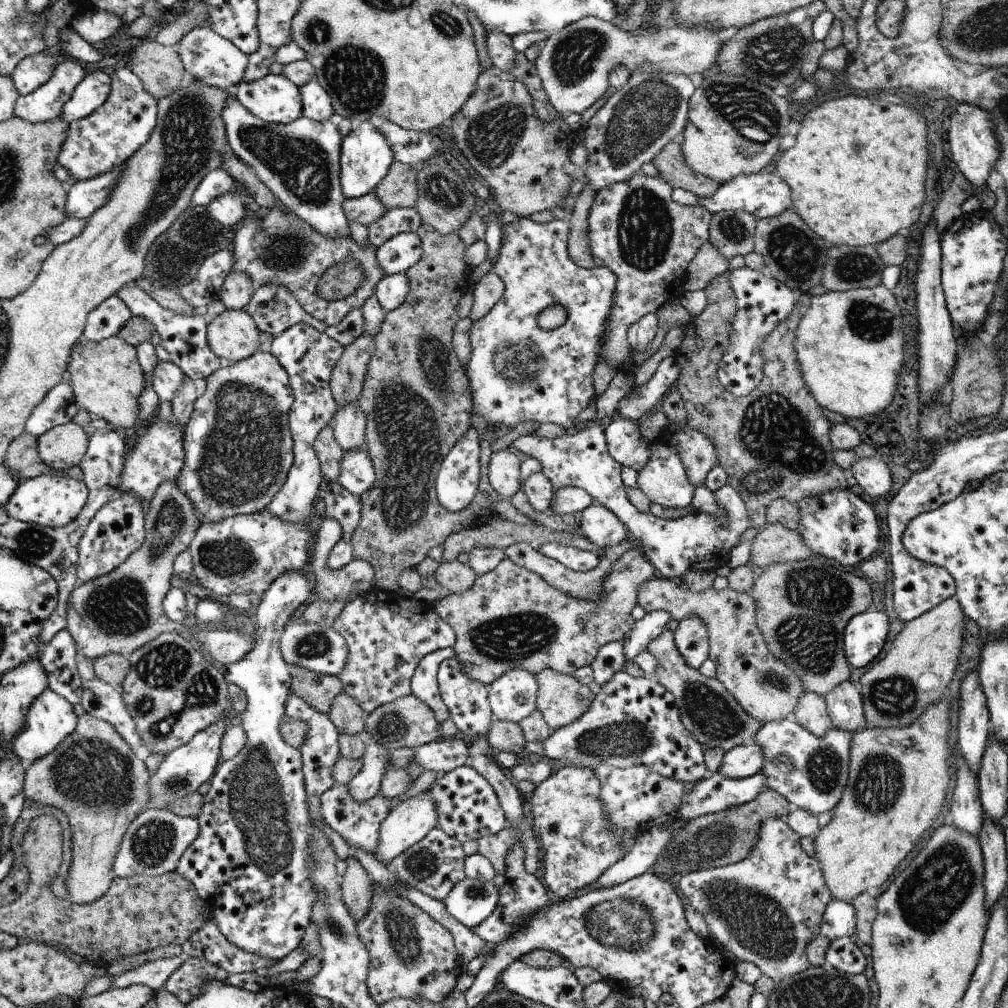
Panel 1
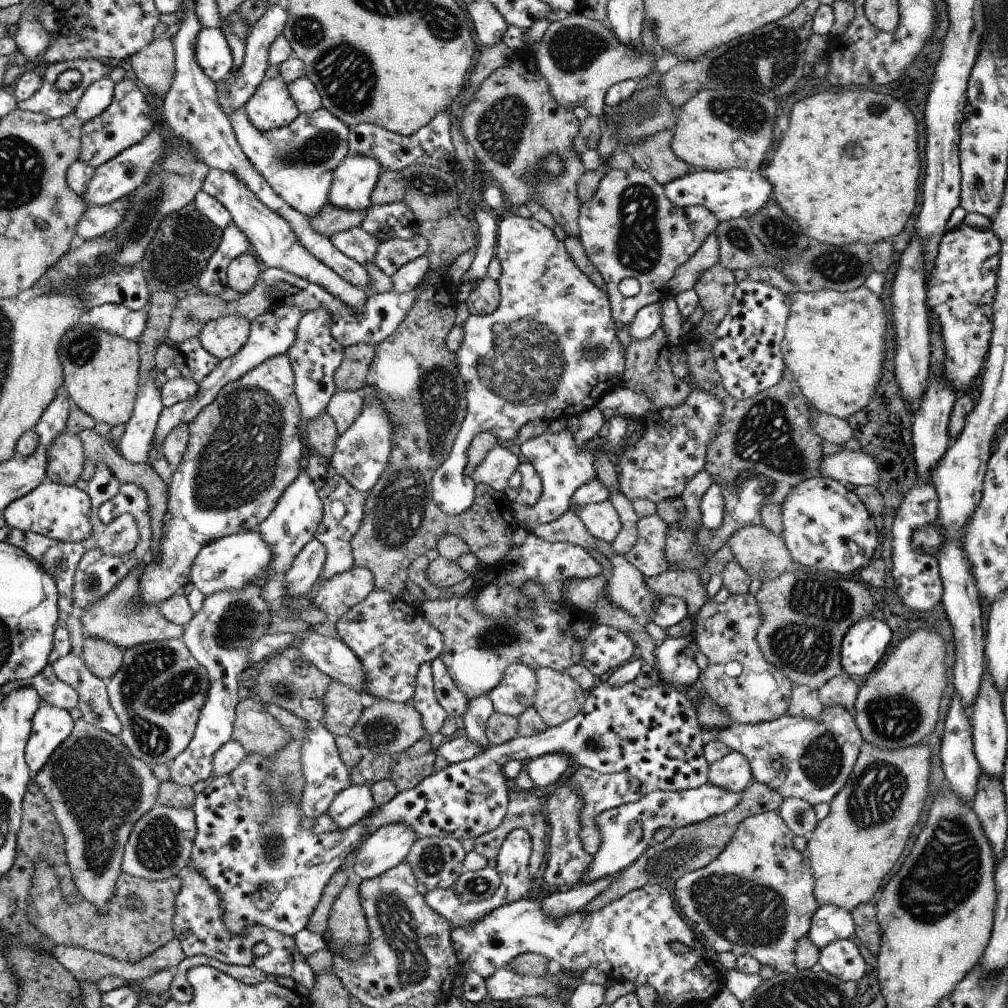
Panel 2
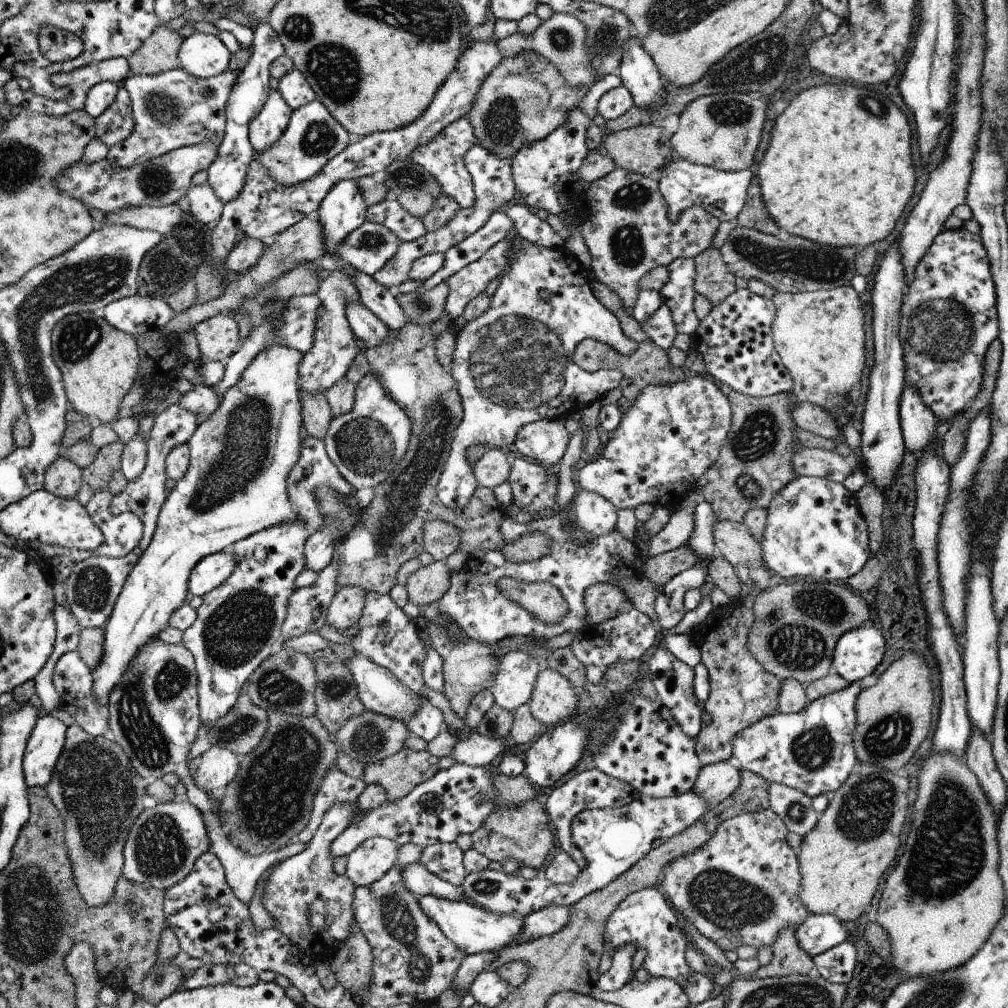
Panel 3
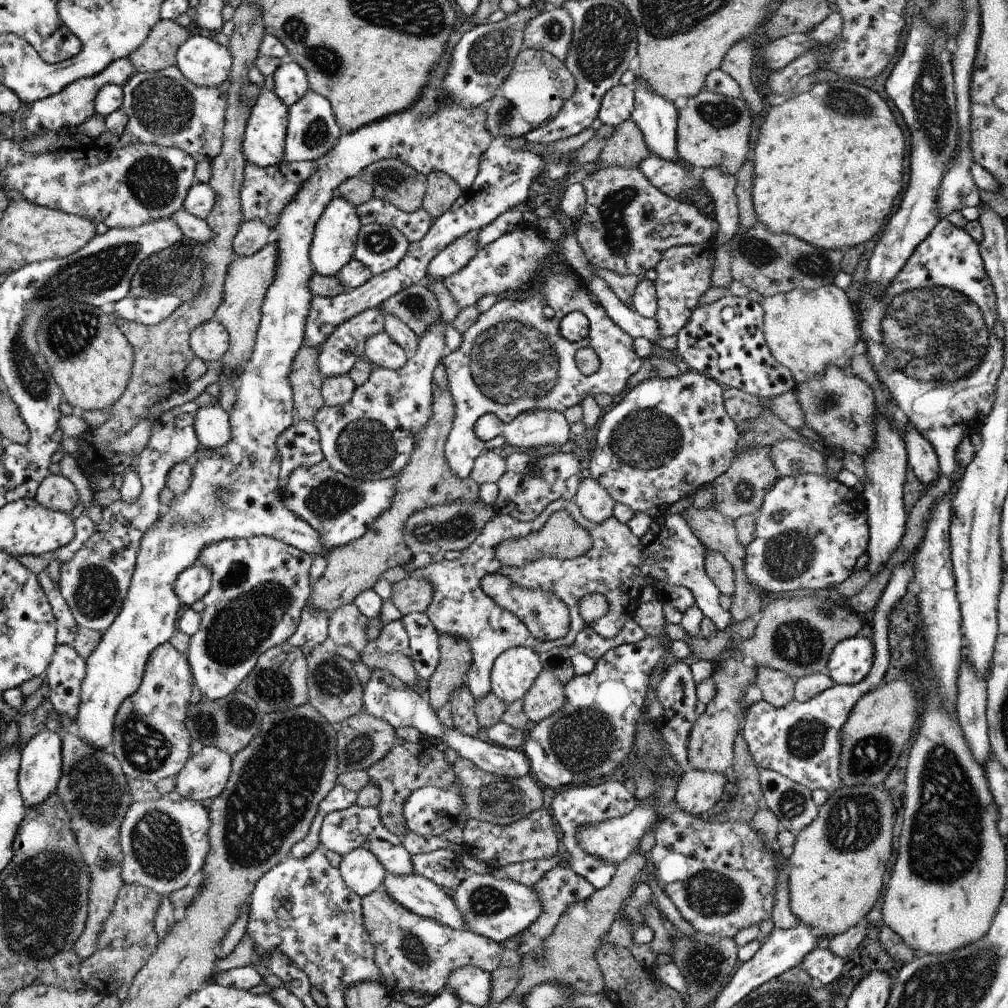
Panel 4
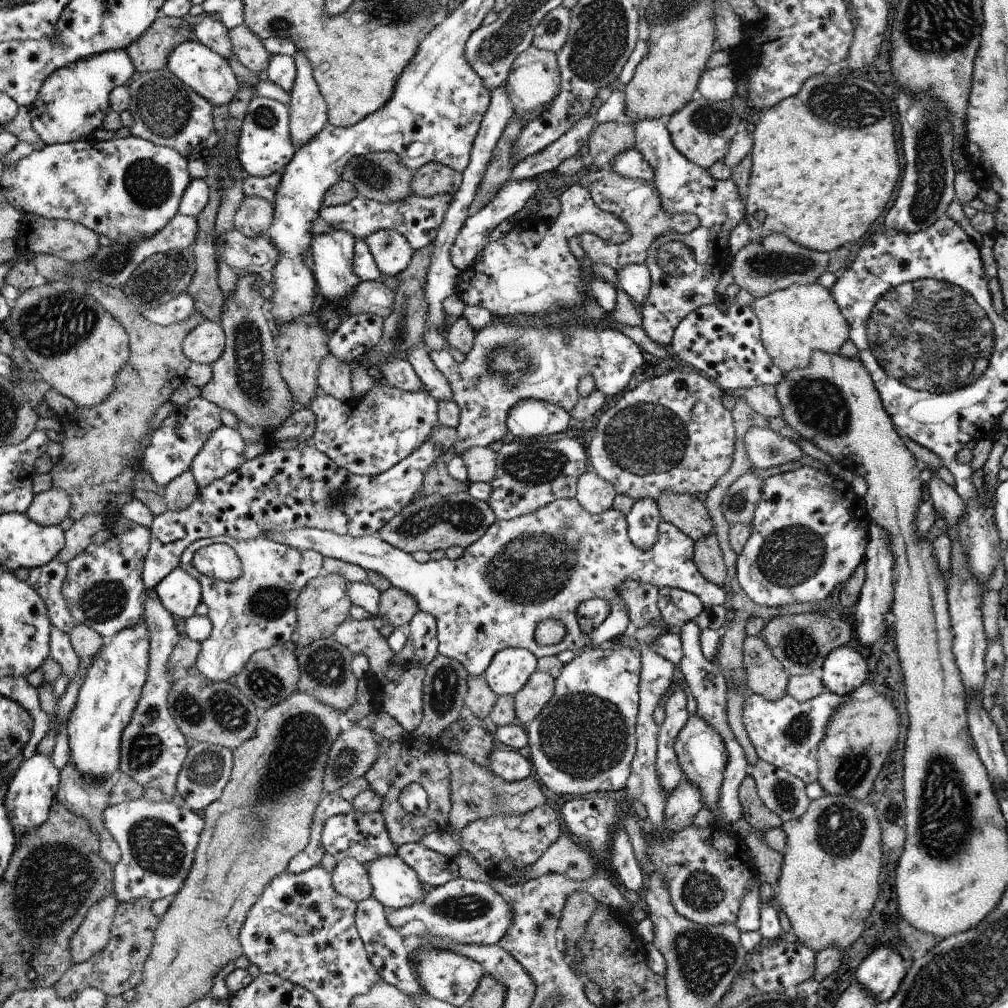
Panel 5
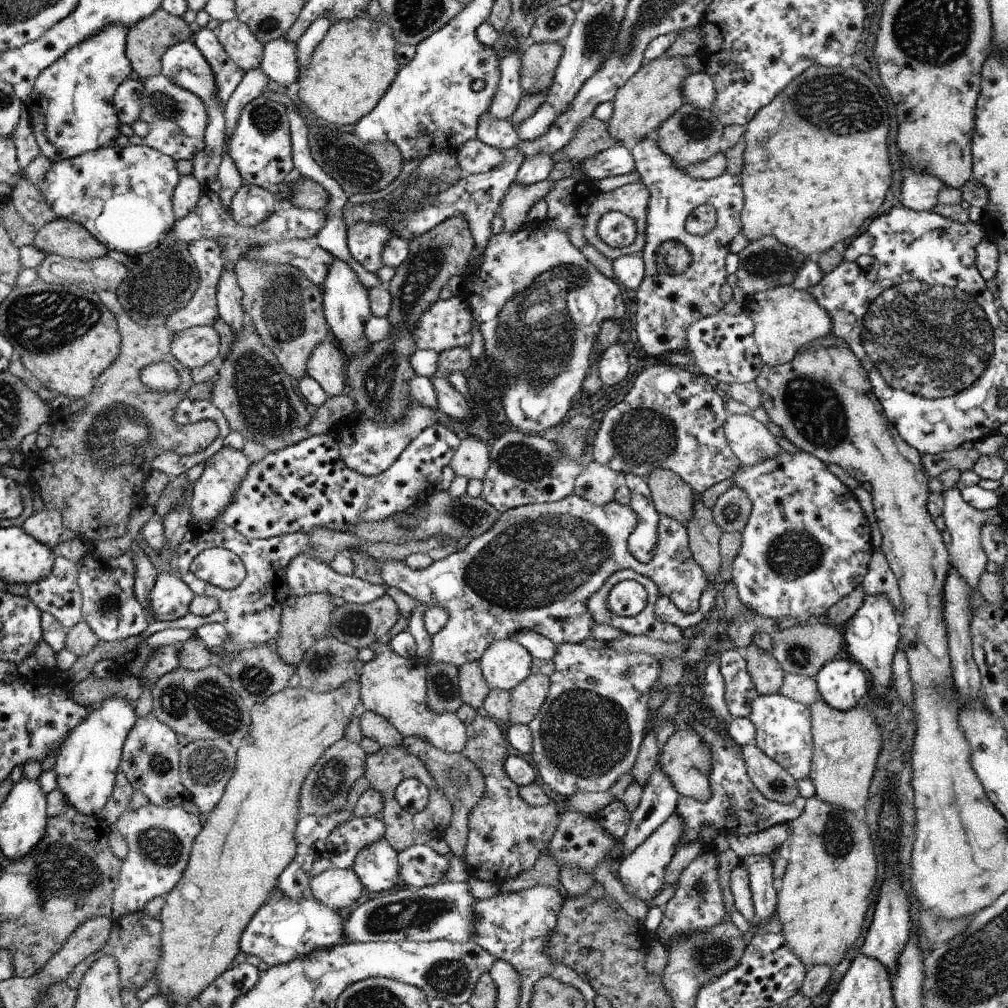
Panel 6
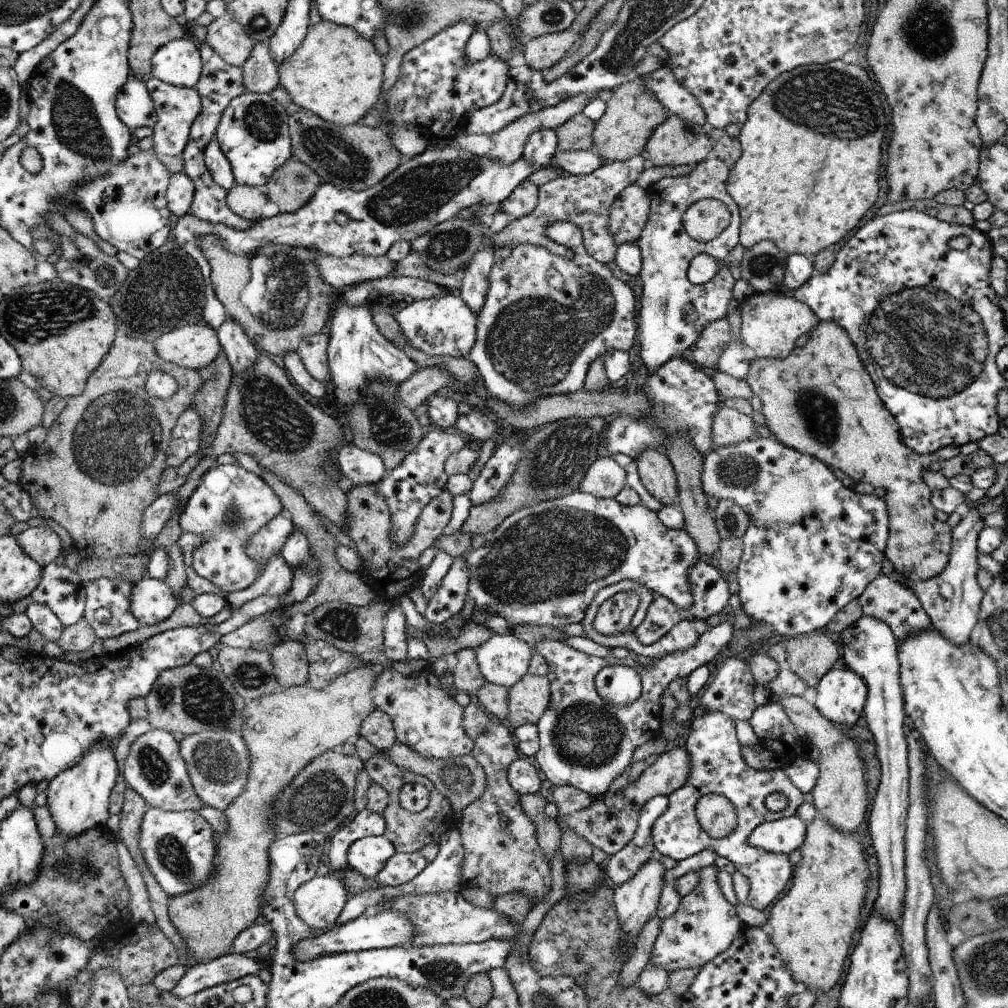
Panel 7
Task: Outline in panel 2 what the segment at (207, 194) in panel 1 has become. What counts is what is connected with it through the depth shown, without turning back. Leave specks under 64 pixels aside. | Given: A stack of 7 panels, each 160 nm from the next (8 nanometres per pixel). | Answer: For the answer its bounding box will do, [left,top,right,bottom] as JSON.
[202,169,368,311]

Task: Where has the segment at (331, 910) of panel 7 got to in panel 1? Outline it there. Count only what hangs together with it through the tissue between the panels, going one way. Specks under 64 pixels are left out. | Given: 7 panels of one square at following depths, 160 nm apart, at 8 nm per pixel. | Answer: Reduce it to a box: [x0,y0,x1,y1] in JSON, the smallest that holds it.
[373,792,437,867]

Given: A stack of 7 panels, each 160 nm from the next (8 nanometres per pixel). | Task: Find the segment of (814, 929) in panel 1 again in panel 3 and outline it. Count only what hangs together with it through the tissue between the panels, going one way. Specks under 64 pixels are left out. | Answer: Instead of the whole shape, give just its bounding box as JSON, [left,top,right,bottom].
[659,808,808,951]

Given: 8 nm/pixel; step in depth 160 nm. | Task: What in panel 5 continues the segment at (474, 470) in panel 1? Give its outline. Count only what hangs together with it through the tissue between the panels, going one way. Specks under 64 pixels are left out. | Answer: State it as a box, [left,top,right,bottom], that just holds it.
[429,316,648,482]

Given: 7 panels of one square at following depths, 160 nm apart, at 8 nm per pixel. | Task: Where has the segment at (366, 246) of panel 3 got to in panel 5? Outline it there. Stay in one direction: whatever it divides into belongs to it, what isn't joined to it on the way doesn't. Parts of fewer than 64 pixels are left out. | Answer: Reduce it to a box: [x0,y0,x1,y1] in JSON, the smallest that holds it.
[365,230,414,276]

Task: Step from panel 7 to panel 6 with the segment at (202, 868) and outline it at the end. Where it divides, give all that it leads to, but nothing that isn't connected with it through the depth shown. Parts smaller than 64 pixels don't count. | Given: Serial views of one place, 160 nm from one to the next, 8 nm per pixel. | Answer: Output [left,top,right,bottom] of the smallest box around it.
[112,803,201,919]

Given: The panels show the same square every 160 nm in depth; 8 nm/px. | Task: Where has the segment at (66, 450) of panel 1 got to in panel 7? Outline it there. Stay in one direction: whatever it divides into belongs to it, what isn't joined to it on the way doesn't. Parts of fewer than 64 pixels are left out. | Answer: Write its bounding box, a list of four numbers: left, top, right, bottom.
[16,525,63,567]

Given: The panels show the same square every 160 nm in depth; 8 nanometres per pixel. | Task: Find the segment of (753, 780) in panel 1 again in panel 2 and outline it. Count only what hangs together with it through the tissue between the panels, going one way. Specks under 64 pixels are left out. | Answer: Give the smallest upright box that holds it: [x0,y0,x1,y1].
[576,783,741,886]

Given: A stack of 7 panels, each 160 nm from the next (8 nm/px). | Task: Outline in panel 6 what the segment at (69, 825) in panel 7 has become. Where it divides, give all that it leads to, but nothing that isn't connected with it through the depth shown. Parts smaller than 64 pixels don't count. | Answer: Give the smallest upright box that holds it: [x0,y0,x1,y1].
[54,696,136,815]

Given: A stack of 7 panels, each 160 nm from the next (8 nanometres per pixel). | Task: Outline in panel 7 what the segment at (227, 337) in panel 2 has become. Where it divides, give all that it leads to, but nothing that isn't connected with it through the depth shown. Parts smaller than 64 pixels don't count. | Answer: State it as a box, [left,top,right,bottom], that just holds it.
[154,323,223,371]

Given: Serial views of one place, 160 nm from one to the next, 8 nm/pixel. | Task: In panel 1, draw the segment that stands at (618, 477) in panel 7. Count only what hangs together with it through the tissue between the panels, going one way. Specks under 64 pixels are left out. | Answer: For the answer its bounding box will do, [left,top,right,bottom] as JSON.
[577,504,628,549]

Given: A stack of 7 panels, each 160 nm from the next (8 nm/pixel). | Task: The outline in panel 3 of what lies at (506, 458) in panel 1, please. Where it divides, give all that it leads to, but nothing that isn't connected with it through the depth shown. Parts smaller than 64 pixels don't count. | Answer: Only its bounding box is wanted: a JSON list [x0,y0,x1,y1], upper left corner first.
[473,447,511,489]

